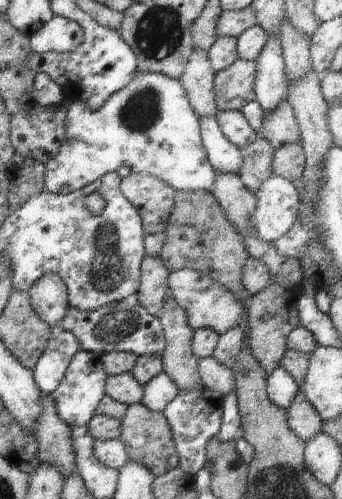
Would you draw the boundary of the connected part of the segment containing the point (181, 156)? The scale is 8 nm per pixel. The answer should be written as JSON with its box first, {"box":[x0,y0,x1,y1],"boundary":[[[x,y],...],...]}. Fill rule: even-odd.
{"box":[44,71,217,192],"boundary":[[[138,71],[126,87],[113,93],[98,109],[91,109],[80,100],[69,103],[66,109],[67,140],[62,142],[59,152],[45,163],[44,185],[48,192],[75,192],[110,172],[117,173],[121,178],[136,172],[150,174],[175,190],[213,190],[217,175],[202,143],[199,117],[190,105],[180,80],[164,74]]]}

